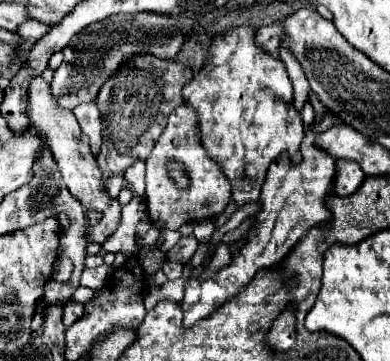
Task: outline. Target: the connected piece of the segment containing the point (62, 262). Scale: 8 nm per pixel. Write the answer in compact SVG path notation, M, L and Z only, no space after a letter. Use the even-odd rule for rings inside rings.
M59 257L59 261L57 261L57 281L67 283L71 273L73 273L73 263L69 261L69 257Z

